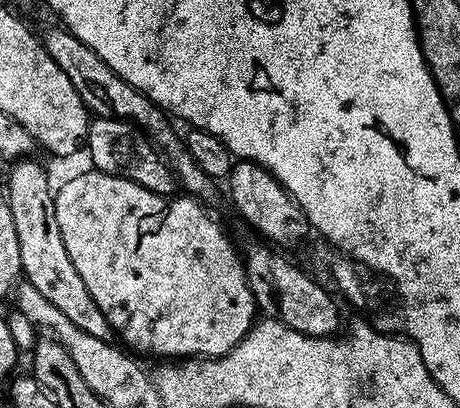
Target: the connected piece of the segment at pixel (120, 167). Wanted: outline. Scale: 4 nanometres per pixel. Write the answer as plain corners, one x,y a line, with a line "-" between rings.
93,119
88,125
86,152
87,148
88,156
92,159
91,167
97,172
108,172
112,176
125,176
127,180
133,180
135,184
149,188
151,192
157,192
159,196
165,198
171,197
177,191
178,181
173,176
171,168
162,159
161,153
157,151
152,141
141,133
139,128
129,124
127,120

